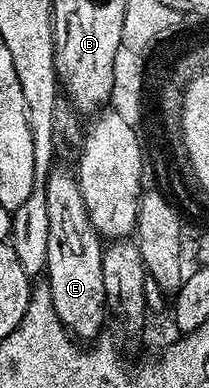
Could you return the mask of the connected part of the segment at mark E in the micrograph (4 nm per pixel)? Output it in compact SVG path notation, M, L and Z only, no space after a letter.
M63 164L56 165L47 177L49 252L45 281L51 293L53 308L68 334L79 340L95 340L100 337L99 329L103 321L109 318L102 276L105 242L89 220L76 173L66 168Z

